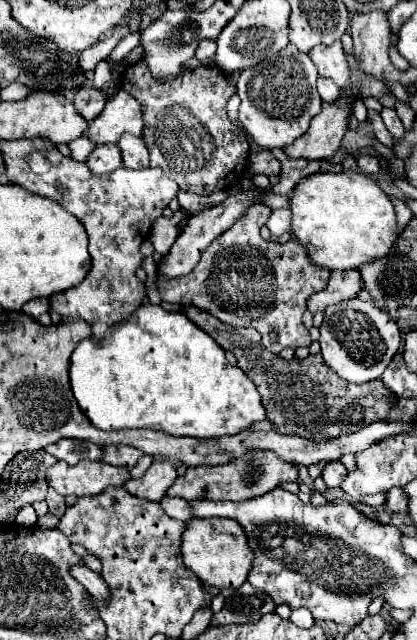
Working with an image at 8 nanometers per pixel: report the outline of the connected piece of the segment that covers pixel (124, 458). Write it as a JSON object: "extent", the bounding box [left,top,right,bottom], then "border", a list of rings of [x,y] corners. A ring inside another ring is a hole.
{"extent":[103,444,145,470],"border":[[[117,444],[117,446],[105,446],[105,456],[103,462],[113,464],[113,466],[123,466],[127,470],[131,470],[139,458],[145,456],[145,452],[141,452],[135,446],[125,446],[125,444]]]}

